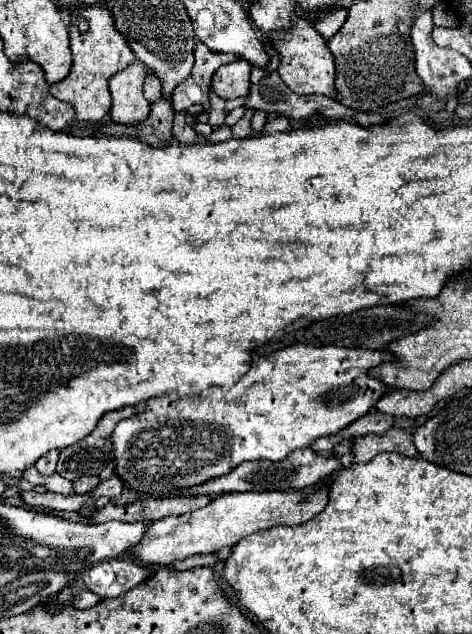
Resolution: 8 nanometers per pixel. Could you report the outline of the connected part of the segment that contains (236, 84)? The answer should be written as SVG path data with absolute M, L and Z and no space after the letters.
M235 60L231 64L225 64L217 70L217 74L211 80L211 88L221 96L221 98L239 98L247 96L251 88L251 64L247 60Z

